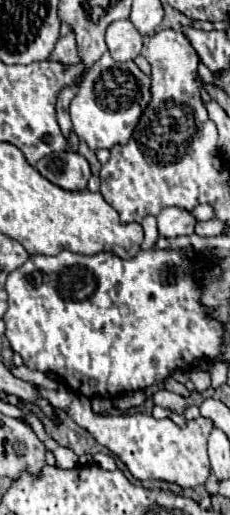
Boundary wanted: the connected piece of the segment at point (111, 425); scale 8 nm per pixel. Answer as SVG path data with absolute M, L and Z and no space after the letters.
M77 395L67 415L87 429L87 433L103 447L107 447L129 471L135 479L159 479L167 483L175 483L181 489L195 489L203 485L211 473L209 457L207 457L207 439L209 431L213 431L213 421L205 417L197 417L185 423L185 427L175 425L171 419L155 419L153 415L133 413L133 415L95 415L89 407L89 399Z

